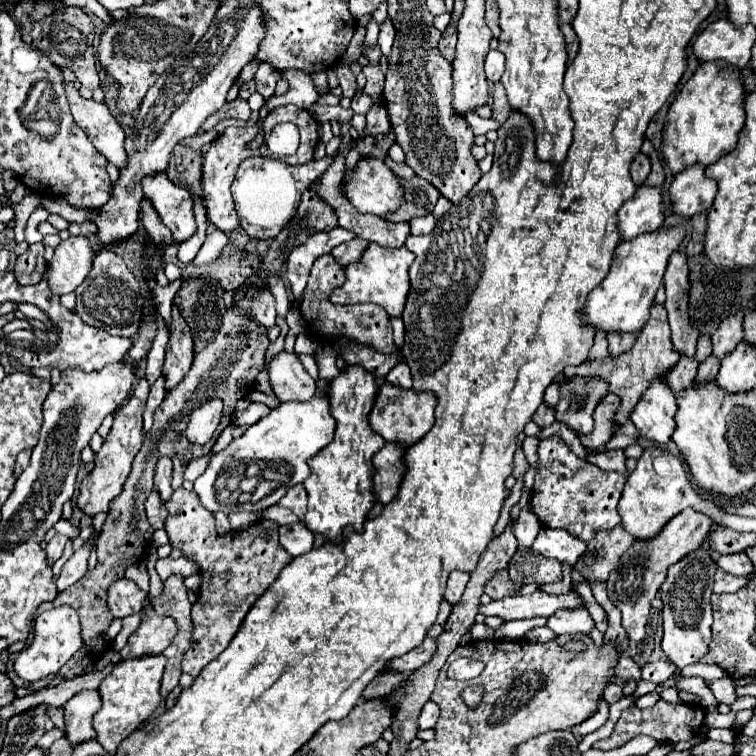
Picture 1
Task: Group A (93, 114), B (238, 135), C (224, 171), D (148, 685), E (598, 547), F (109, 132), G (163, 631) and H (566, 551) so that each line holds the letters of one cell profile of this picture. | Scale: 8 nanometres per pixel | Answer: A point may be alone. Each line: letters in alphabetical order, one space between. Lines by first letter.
A F
B C
D
E
G
H

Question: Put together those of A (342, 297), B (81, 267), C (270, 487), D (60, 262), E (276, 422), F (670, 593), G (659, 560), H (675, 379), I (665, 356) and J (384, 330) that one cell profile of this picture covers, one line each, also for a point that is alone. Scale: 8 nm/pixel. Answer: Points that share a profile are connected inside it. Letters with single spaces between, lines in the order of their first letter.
A
B D
C E
F
G
H
I
J

